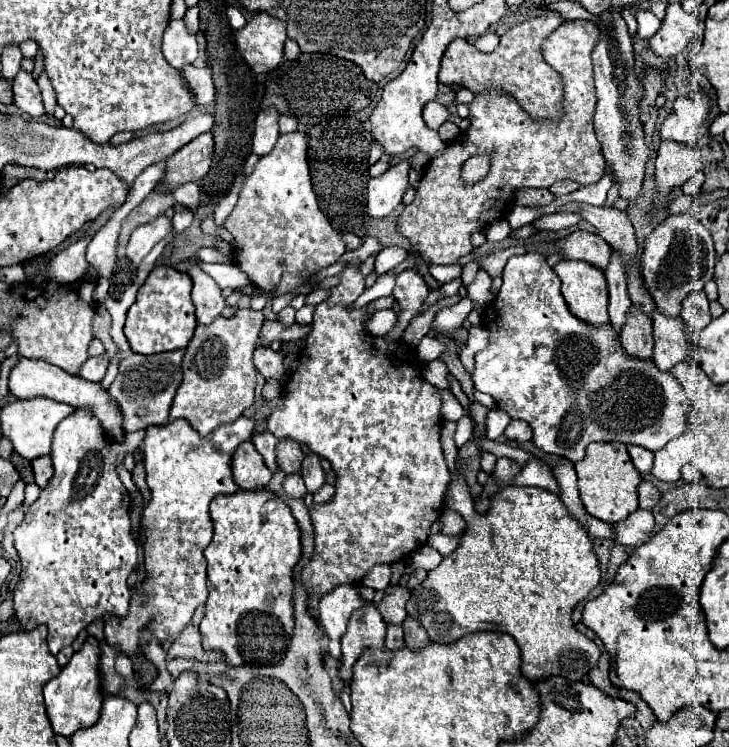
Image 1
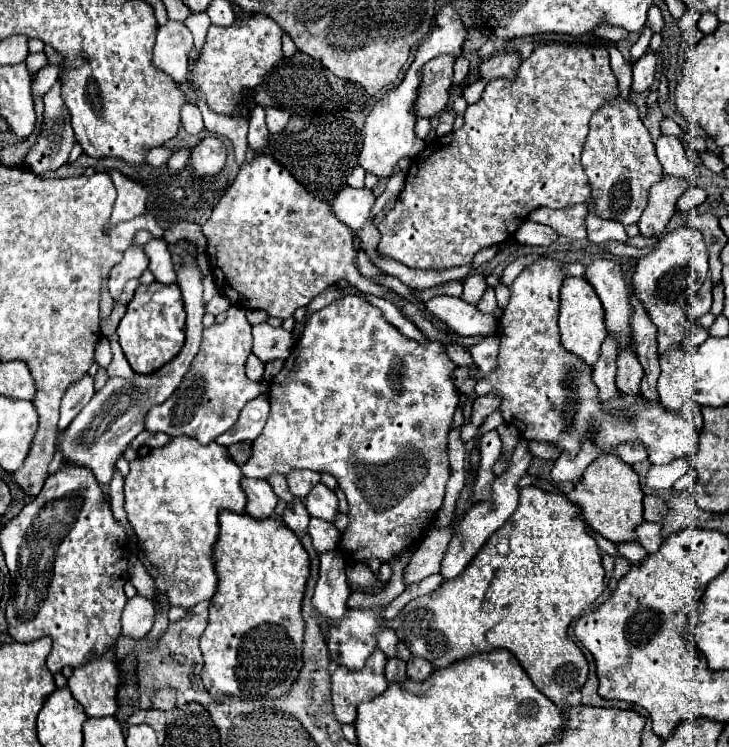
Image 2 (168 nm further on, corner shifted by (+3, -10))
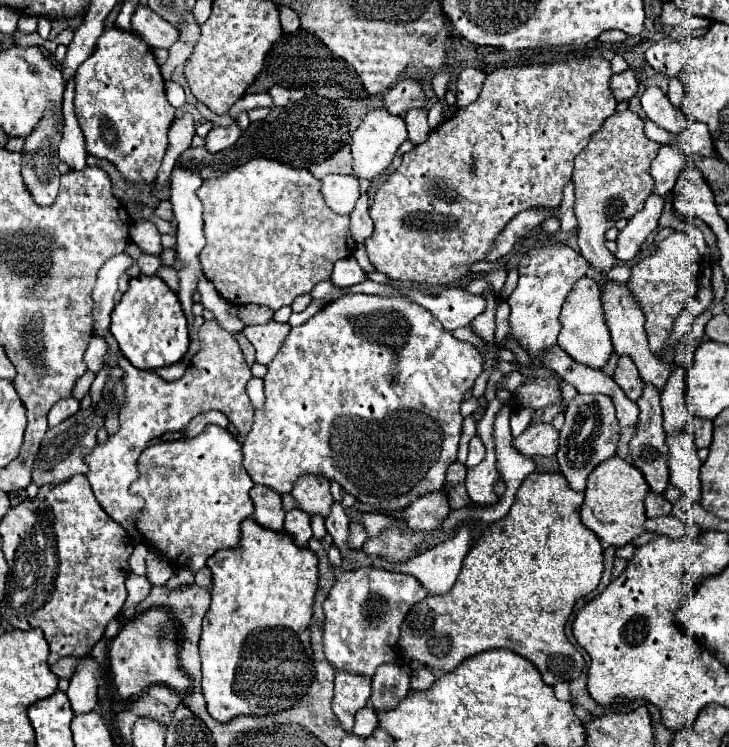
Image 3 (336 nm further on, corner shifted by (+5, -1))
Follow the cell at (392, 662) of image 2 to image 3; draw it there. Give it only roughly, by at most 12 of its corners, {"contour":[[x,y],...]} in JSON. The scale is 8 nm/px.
{"contour":[[385,663],[371,679],[371,707],[391,711],[409,693],[409,667]]}

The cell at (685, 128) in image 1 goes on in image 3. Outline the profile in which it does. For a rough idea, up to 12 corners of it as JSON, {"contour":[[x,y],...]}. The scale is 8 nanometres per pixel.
{"contour":[[661,145],[649,167],[653,193],[669,195],[687,155]]}

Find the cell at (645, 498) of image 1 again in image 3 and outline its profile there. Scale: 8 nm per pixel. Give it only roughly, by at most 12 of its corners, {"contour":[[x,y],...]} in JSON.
{"contour":[[657,493],[645,499],[647,517],[671,513],[671,503]]}

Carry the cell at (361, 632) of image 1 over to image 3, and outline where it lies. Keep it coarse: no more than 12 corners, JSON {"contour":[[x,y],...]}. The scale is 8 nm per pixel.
{"contour":[[335,673],[333,713],[345,731],[369,703],[371,679]]}

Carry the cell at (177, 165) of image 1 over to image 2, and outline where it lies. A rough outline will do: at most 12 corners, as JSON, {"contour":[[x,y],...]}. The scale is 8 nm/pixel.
{"contour":[[203,138],[189,156],[195,176],[215,176],[225,164],[217,138]]}

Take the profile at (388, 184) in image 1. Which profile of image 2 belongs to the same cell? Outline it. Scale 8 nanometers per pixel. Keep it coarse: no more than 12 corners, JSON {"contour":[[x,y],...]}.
{"contour":[[347,186],[333,212],[351,230],[371,220],[373,190]]}

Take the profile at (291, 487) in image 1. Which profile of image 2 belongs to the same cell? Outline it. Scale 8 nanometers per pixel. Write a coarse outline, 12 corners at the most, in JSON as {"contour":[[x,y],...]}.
{"contour":[[301,498],[287,504],[283,522],[293,532],[307,532],[309,512]]}

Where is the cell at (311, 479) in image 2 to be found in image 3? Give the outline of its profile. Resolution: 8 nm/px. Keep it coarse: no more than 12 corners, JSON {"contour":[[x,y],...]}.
{"contour":[[305,475],[291,495],[309,515],[327,517],[333,505],[331,483]]}

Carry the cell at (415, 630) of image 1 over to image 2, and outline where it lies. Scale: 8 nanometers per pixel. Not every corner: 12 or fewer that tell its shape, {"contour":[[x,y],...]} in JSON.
{"contour":[[411,656],[407,676],[425,680],[433,672],[433,664],[425,658]]}

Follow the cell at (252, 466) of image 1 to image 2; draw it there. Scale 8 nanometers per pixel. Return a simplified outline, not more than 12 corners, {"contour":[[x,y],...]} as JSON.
{"contour":[[243,478],[245,512],[253,518],[273,516],[277,496],[267,480]]}

